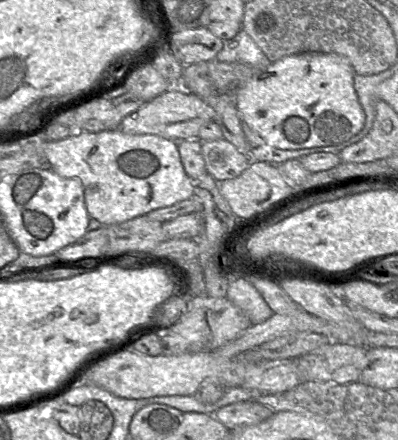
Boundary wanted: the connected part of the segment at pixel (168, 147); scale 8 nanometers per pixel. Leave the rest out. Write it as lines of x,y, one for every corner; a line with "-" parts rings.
118,129
106,130
97,133
73,132
70,136
64,139
43,143
43,152
50,164
50,169
53,170
57,175
64,178
78,178
81,180
84,189
84,202
87,212
91,219
96,219
102,224
102,226
120,224
136,217
146,215
153,210
169,207
177,202
190,198
194,192
194,181
187,176
183,169
177,143
173,140
157,135
125,134

